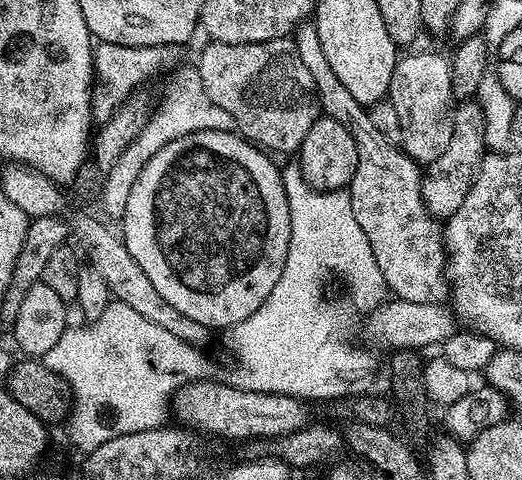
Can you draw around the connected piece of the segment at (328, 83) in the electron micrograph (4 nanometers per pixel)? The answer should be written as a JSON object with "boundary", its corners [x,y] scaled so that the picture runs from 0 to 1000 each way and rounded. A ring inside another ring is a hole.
{"boundary":[[[602,48],[575,50],[561,81],[569,113],[577,113],[577,129],[584,129],[592,154],[600,154],[613,227],[659,258],[669,279],[676,279],[676,296],[684,296],[684,363],[676,363],[669,385],[676,454],[684,454],[684,471],[692,471],[699,496],[707,496],[707,521],[715,521],[715,538],[722,538],[722,563],[730,563],[738,579],[743,610],[776,629],[851,631],[860,617],[851,469],[826,450],[814,429],[805,344],[715,263],[709,231],[688,217],[684,204],[661,188],[646,154],[638,154],[623,123],[623,104],[615,104],[615,79],[607,79]]]}

